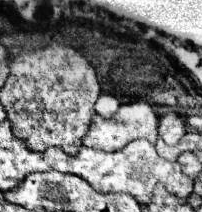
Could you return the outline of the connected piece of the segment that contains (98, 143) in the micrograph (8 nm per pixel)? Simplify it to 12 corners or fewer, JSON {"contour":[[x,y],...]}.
{"contour":[[149,103],[95,115],[83,145],[111,153],[141,137],[155,143],[159,119]]}

